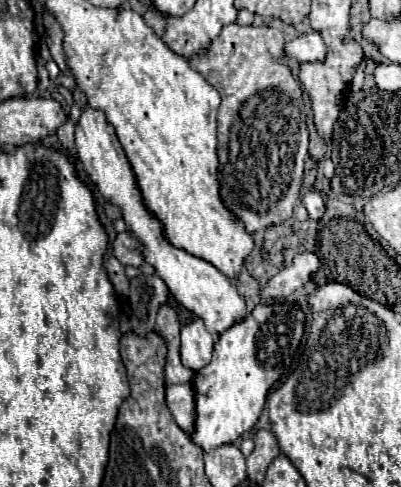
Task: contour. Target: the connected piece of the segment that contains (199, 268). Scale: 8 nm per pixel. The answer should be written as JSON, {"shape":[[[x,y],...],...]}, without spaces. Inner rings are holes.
{"shape":[[[86,106],[82,110],[80,124],[76,126],[76,150],[78,150],[78,158],[80,158],[86,174],[90,176],[90,180],[96,186],[96,190],[104,196],[106,202],[120,208],[122,218],[128,226],[128,232],[136,240],[140,240],[144,246],[144,250],[142,250],[144,260],[150,266],[154,266],[156,274],[166,282],[166,286],[170,288],[174,298],[184,308],[188,308],[190,312],[200,316],[204,320],[206,328],[214,336],[222,334],[232,324],[244,320],[248,314],[244,298],[236,292],[236,288],[228,282],[228,278],[218,268],[214,268],[210,262],[206,262],[198,256],[192,256],[190,252],[176,248],[166,240],[162,222],[146,208],[144,198],[138,188],[138,182],[136,182],[136,176],[132,172],[132,166],[124,154],[124,148],[114,132],[114,128],[106,122],[106,118],[100,110],[92,110],[90,106]]]}

